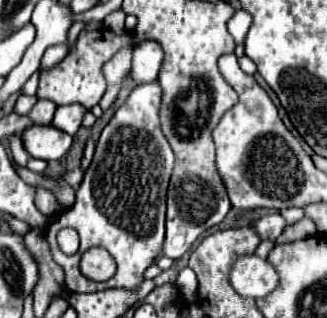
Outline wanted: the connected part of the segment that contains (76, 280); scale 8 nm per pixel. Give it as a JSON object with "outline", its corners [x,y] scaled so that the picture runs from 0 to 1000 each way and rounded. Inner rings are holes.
{"outline":[[[483,255],[410,274],[398,305],[355,343],[349,368],[318,399],[318,412],[294,450],[287,500],[281,500],[275,525],[263,531],[257,563],[232,601],[232,638],[202,664],[165,670],[153,682],[153,701],[141,708],[135,745],[153,770],[153,796],[159,796],[165,821],[196,846],[202,909],[220,909],[220,921],[275,921],[275,915],[312,915],[312,909],[349,909],[349,903],[385,909],[385,915],[416,915],[440,890],[440,852],[495,802],[508,594],[514,594],[520,544],[532,525],[532,481],[526,481],[508,431],[489,412],[483,343],[489,343],[489,267],[483,267]],[[190,714],[220,714],[239,726],[245,789],[232,802],[190,802],[190,789],[177,783],[171,733]],[[275,777],[318,777],[324,789],[336,789],[336,802],[361,827],[355,865],[343,877],[330,877],[324,890],[287,890],[245,858],[245,814],[251,814],[257,789],[269,789]]]}

